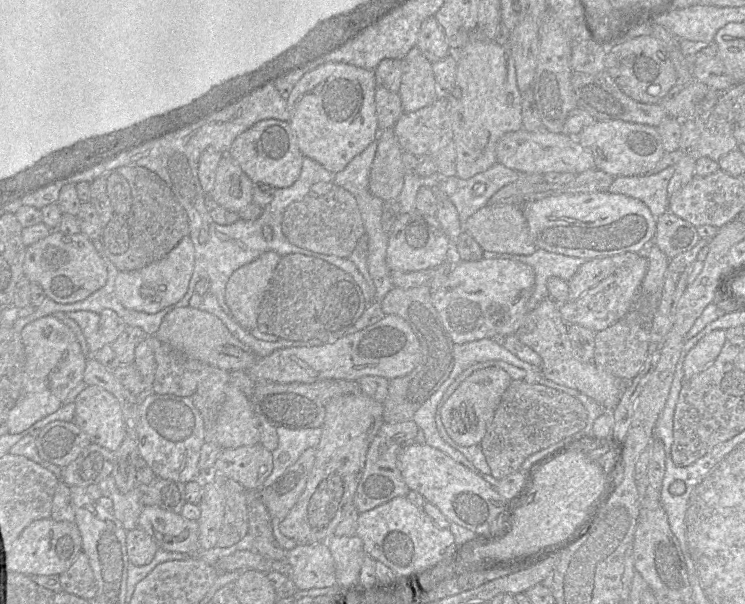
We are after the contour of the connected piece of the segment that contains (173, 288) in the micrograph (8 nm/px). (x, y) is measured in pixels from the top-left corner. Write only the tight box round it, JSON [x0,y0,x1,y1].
[115,236,194,314]

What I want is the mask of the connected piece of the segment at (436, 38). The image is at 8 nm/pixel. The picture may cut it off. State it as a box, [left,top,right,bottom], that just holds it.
[417,16,452,64]

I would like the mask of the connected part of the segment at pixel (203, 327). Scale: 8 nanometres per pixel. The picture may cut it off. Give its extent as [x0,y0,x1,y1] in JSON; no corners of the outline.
[154,306,259,372]

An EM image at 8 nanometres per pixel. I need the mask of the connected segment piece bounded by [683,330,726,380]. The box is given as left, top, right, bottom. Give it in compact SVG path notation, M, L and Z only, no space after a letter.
M714 330L704 336L686 355L683 364L684 379L705 370L718 357L725 343L726 330Z

